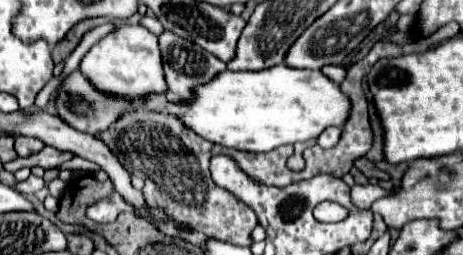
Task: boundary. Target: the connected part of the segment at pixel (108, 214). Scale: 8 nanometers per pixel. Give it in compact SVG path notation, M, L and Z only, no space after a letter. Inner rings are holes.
M112 190L106 198L87 209L86 215L93 221L106 224L115 221L120 212L136 212L116 190Z

